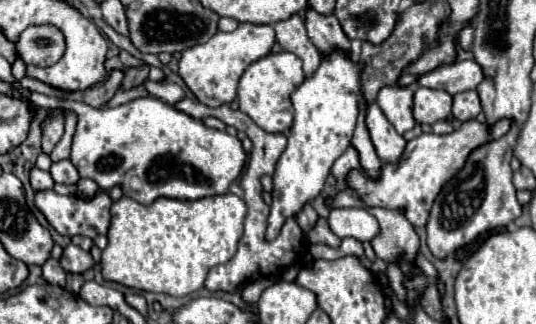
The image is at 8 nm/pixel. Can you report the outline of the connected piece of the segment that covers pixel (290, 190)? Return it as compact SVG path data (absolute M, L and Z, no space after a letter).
M332 53L330 57L324 57L318 71L292 93L294 123L290 127L288 145L272 175L274 189L266 229L268 241L278 237L286 219L296 217L306 203L322 193L332 163L350 147L358 117L358 101L362 97L360 69L362 67L344 53Z

